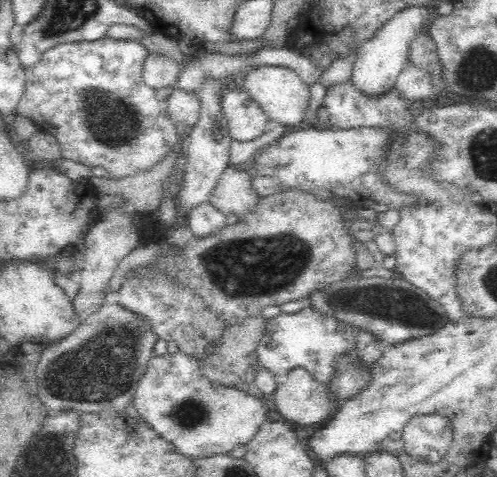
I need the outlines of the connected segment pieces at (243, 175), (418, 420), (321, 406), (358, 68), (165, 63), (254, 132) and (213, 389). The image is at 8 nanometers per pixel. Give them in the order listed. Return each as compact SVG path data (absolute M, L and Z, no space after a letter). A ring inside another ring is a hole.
M228 167L216 181L208 201L222 209L226 216L229 213L244 215L247 210L254 209L259 198L250 189L250 178L246 171L238 171Z
M416 415L403 428L403 446L416 460L440 460L452 440L450 423L438 415Z
M302 367L293 368L279 379L273 400L284 420L302 426L326 421L336 408L327 384L318 382Z
M410 7L401 14L390 19L377 35L370 41L363 44L357 52L357 56L351 66L349 84L358 91L358 94L364 95L366 99L381 99L393 90L397 76L402 72L406 60L406 44L414 30L422 24L423 20L430 22L433 16L433 8L426 11L418 7ZM426 16L426 18L423 18Z
M150 53L146 57L143 68L144 82L155 88L173 88L178 89L178 81L181 78L182 65L166 55Z
M227 90L222 102L234 141L252 142L272 125L269 116L242 90Z
M181 350L174 354L154 354L145 377L140 381L132 399L138 414L144 420L148 420L156 432L160 432L162 437L173 442L180 452L197 461L212 454L226 454L239 445L246 445L265 422L266 411L260 399L242 389L210 379L201 371L196 358Z

